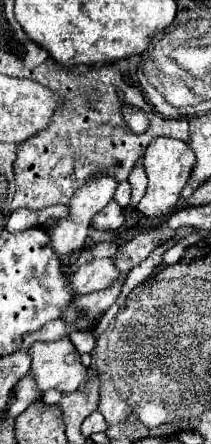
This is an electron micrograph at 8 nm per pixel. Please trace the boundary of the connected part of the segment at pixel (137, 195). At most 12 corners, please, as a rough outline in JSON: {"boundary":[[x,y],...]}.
{"boundary":[[144,167],[130,173],[130,205],[136,209],[146,191]]}

